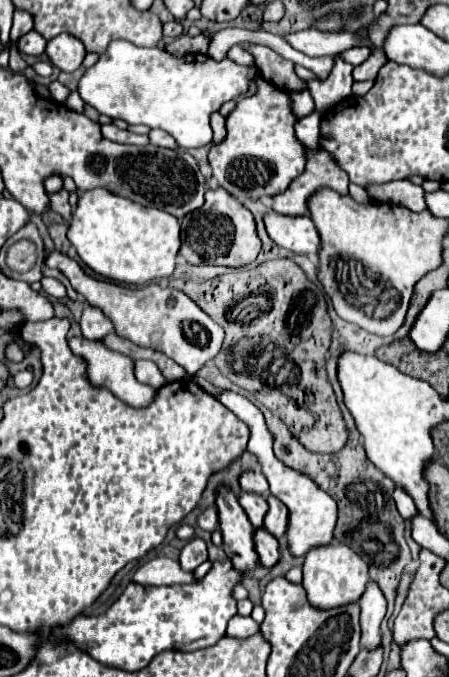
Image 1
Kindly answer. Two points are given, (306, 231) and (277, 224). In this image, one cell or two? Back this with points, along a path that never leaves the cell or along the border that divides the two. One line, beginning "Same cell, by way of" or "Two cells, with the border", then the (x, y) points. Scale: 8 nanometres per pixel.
Same cell, by way of (293, 230)

